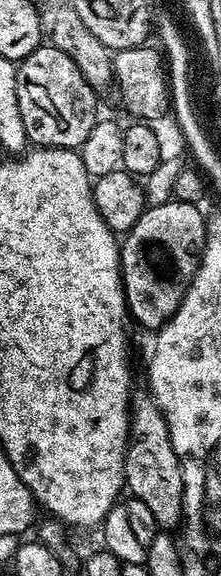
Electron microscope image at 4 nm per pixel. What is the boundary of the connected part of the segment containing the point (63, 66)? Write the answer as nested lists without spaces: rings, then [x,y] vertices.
[[[42,42],[25,60],[17,64],[17,97],[23,130],[30,145],[43,148],[71,148],[79,150],[91,134],[91,126],[99,119],[98,93],[83,78],[79,66],[71,62],[63,50]]]

